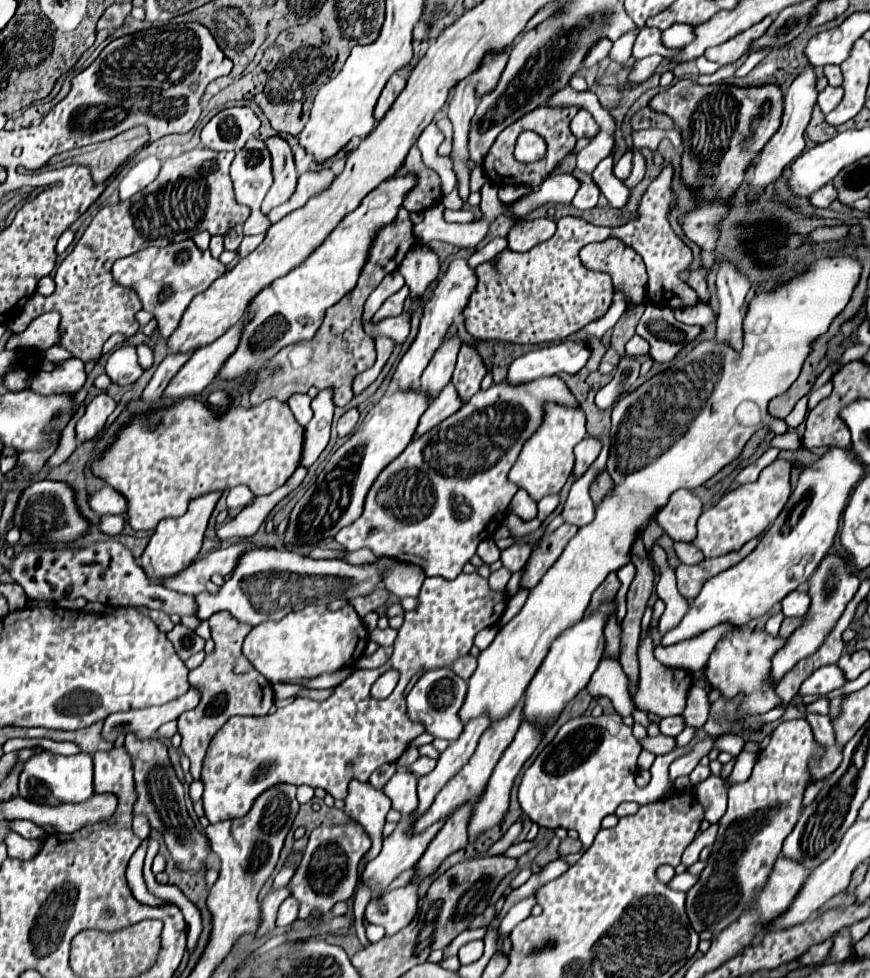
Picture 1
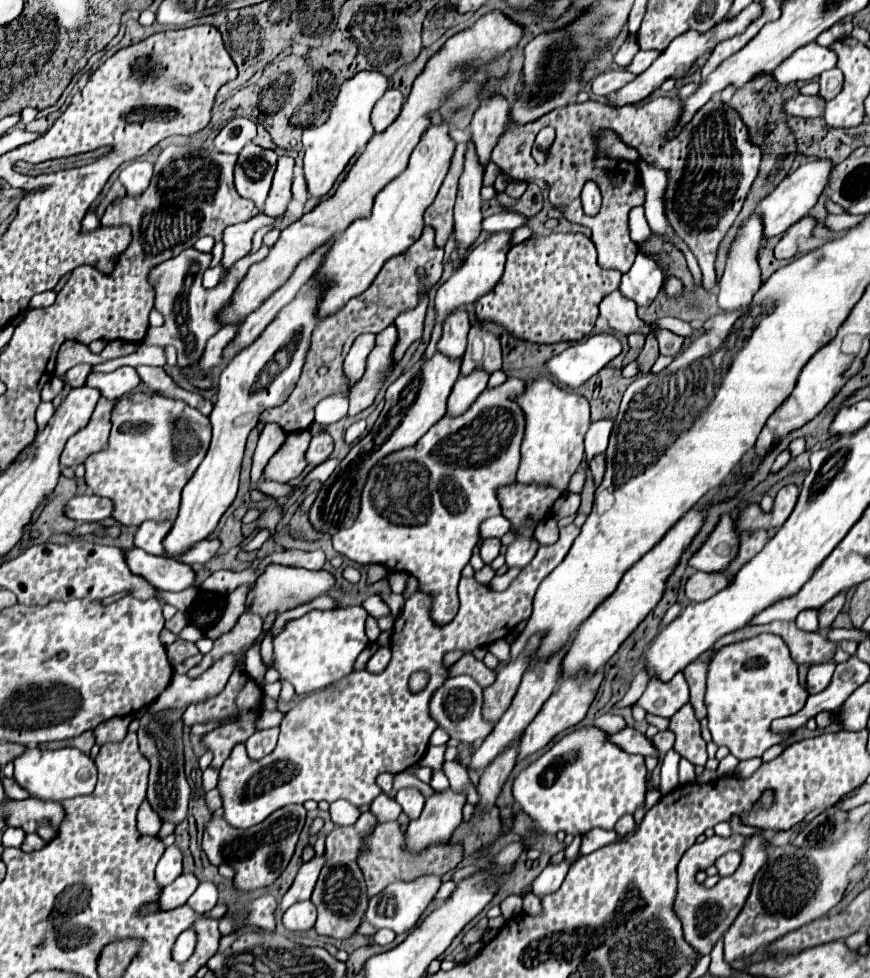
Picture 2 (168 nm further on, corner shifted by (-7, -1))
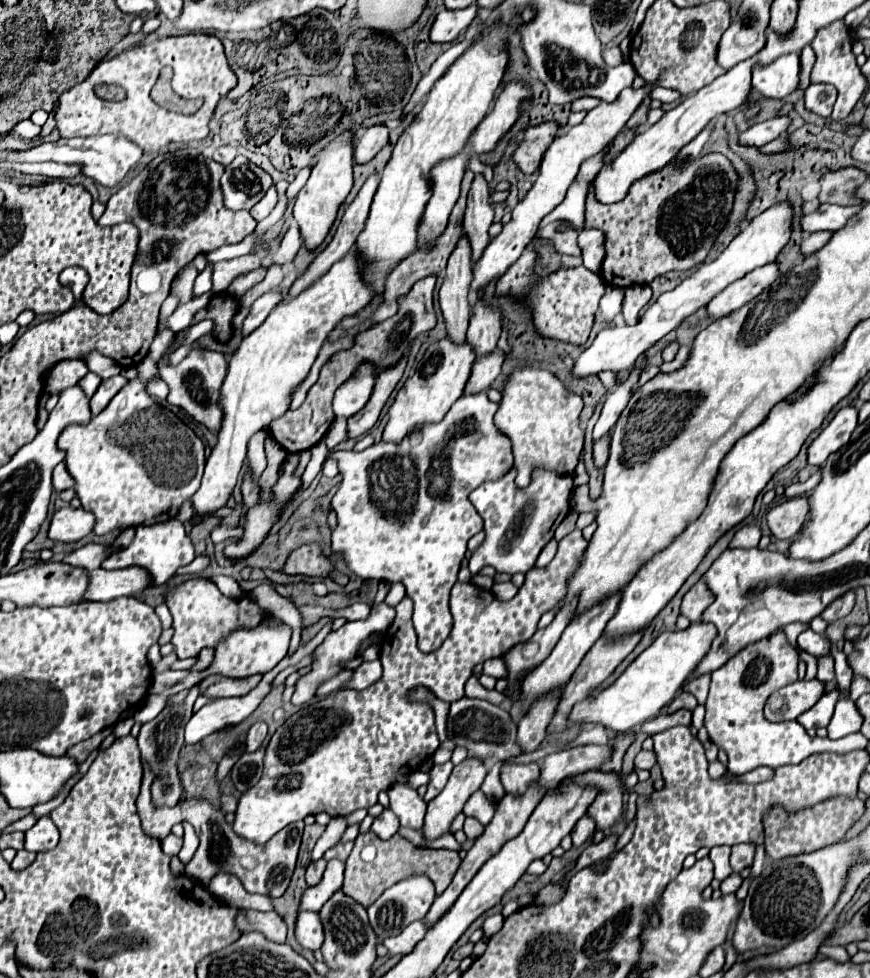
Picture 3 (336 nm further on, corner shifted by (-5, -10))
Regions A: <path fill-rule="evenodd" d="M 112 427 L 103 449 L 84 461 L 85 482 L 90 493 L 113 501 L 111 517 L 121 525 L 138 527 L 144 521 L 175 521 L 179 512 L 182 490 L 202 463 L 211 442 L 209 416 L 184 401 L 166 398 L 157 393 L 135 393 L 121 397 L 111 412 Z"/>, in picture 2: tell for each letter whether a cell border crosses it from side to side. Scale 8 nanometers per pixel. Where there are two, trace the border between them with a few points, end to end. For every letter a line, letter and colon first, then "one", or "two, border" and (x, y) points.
A: one

